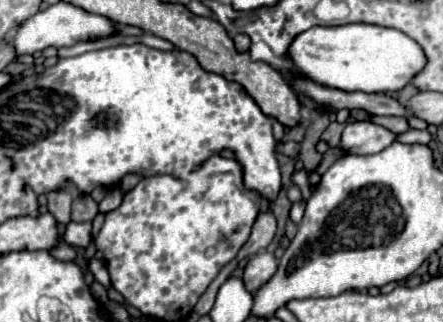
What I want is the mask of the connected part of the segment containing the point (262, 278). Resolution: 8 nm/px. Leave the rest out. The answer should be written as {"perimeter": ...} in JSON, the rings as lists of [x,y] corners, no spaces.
{"perimeter":[[[271,252],[255,254],[245,266],[245,274],[243,274],[245,288],[249,292],[257,292],[263,284],[267,284],[273,278],[275,272],[277,272],[277,258]]]}

